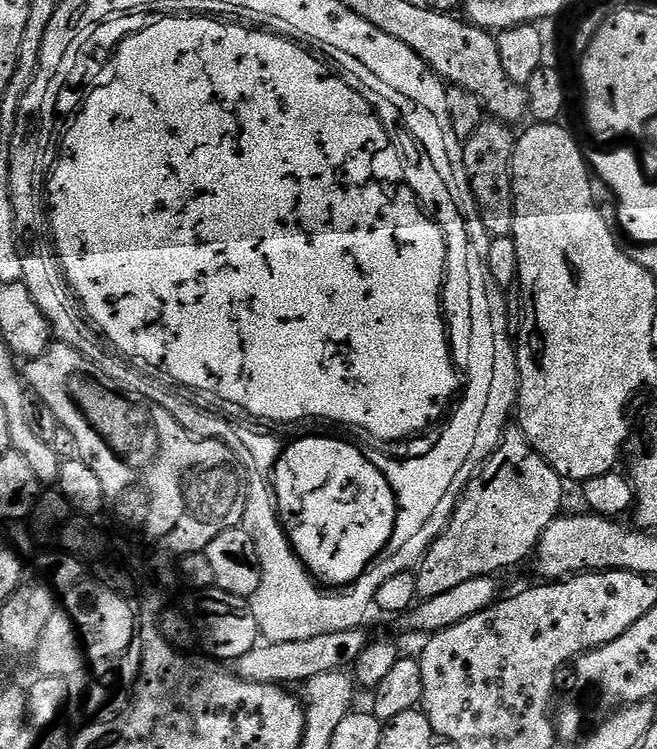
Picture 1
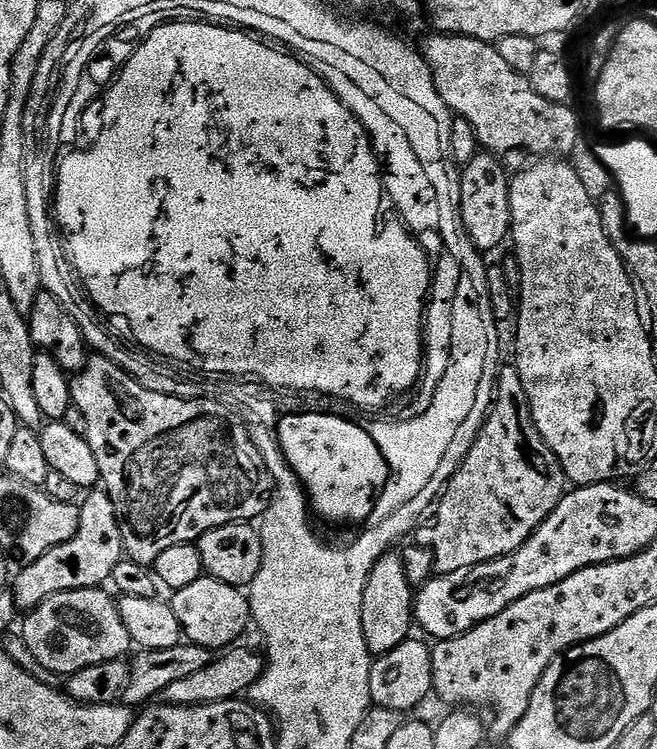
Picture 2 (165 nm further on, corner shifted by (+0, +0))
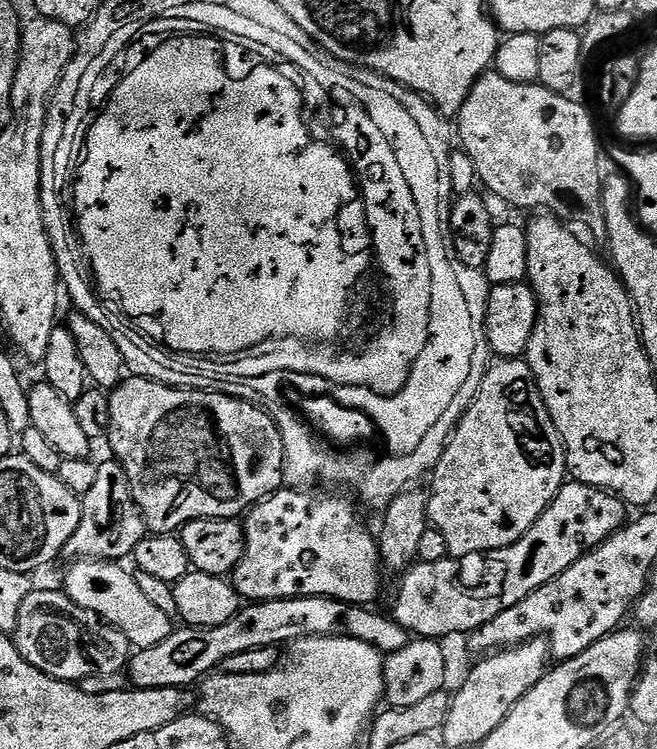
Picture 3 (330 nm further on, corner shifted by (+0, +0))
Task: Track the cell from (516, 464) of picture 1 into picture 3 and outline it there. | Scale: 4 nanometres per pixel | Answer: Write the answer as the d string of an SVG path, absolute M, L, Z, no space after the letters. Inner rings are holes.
M500 358L489 363L471 406L452 429L431 480L428 519L431 527L446 538L449 557L505 548L518 542L518 538L538 522L566 482L566 461L564 443L546 410L546 402L542 402L527 359Z

